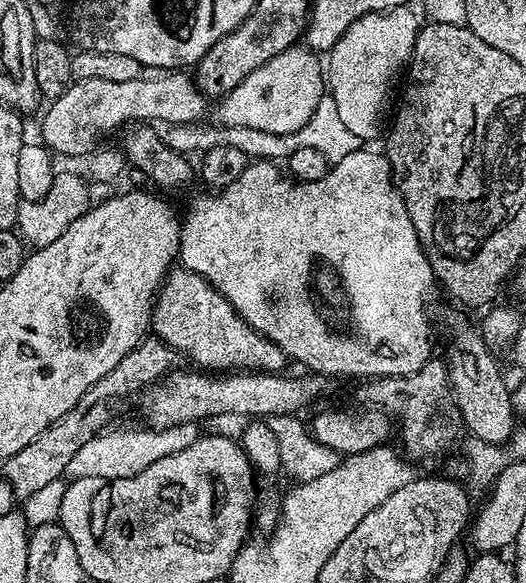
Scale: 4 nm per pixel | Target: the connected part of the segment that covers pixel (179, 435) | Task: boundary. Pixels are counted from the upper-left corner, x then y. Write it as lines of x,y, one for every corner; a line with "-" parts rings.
177,424
171,428
152,428
141,426
142,428
122,428
119,432
103,431
101,434
93,436
76,454
72,457
72,462
68,462
66,476
70,480
80,478
132,478
140,474
140,470
148,470
152,462
160,462
173,452
184,450
184,446
192,446
200,435
198,424

